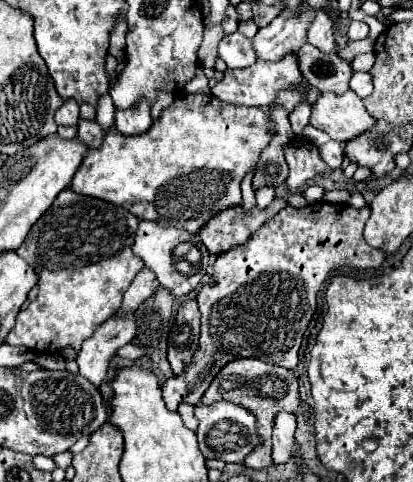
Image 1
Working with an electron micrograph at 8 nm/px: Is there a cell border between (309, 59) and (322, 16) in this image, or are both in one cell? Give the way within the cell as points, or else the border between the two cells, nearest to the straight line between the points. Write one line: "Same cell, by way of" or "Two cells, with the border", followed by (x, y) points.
Two cells, with the border (307, 43), (310, 43), (313, 47), (318, 47), (320, 50), (322, 50), (322, 52), (327, 52), (331, 55), (337, 55)

